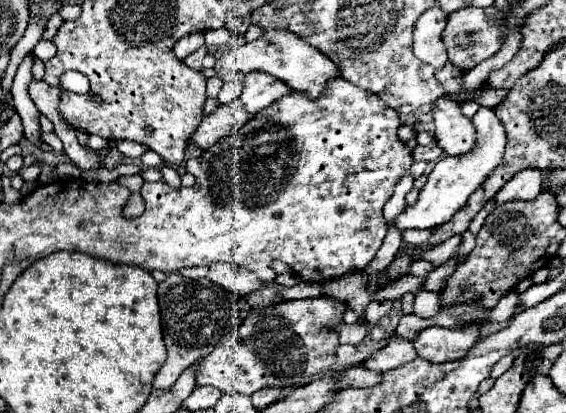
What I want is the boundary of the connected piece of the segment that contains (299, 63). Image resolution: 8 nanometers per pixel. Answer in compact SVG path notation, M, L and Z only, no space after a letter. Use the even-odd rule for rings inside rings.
M266 30L262 38L258 38L256 42L248 42L240 48L230 50L224 58L222 58L222 66L224 70L234 70L234 72L268 72L276 78L280 78L282 82L286 82L292 90L298 92L308 92L310 96L322 96L322 90L326 88L326 84L334 78L342 78L338 64L334 64L330 58L326 58L318 48L310 46L308 42L302 42L302 38L298 38L292 32L286 30Z

